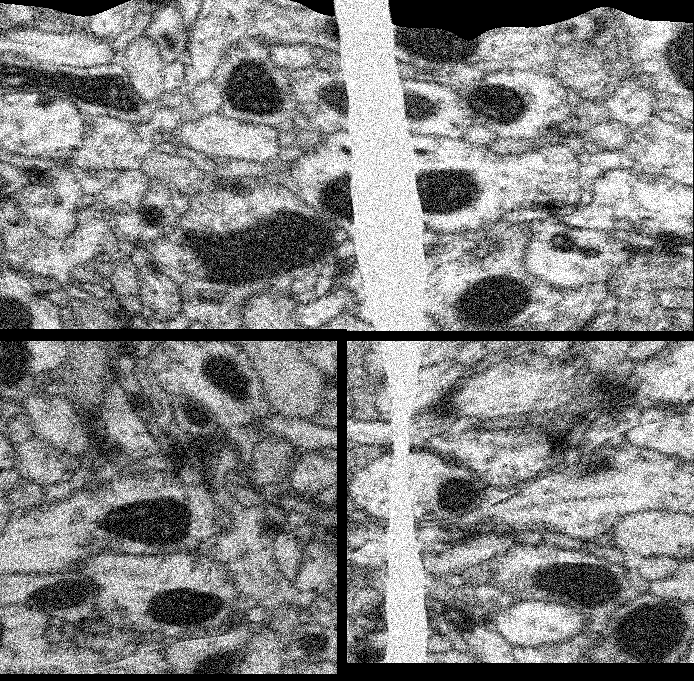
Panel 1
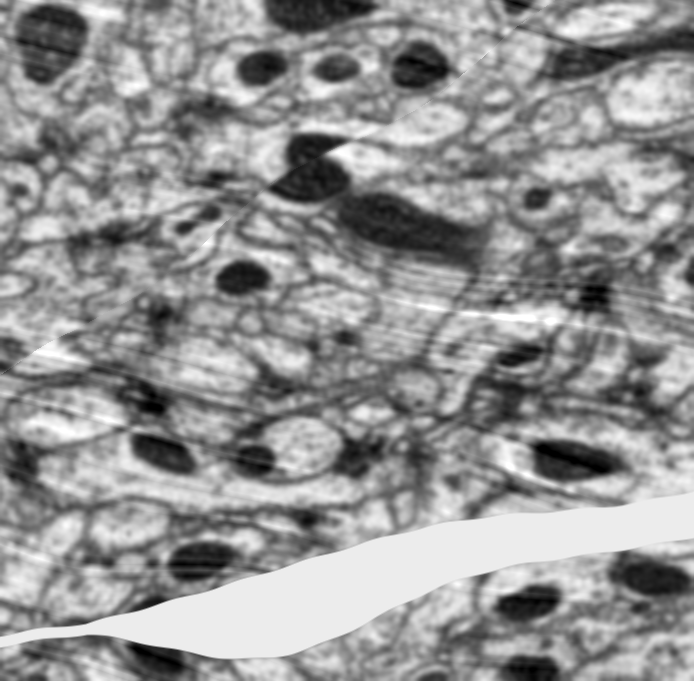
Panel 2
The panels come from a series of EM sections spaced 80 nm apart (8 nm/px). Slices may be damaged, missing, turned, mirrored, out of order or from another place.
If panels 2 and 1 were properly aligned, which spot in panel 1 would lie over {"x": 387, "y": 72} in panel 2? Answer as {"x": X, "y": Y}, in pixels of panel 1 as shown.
{"x": 286, "y": 99}

